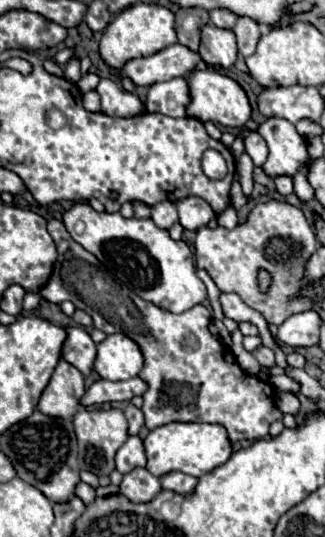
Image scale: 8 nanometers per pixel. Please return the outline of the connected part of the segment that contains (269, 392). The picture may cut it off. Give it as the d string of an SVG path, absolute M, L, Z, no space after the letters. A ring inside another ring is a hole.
M48 220L48 232L62 254L58 256L48 286L40 290L42 298L54 304L70 300L76 304L76 308L92 316L98 330L104 330L106 334L128 334L128 338L140 346L144 354L144 366L138 376L148 384L148 390L142 396L142 412L148 430L170 422L208 422L224 426L232 444L240 440L254 442L268 436L270 424L282 418L282 412L276 406L276 390L270 382L246 374L238 366L228 346L224 348L222 356L220 340L208 330L212 314L206 310L206 306L196 304L182 314L172 314L152 302L144 302L132 290L118 286L102 262L76 242L60 220ZM194 394L194 408L186 408L172 400L180 398L180 402L184 402L182 398L190 398Z

